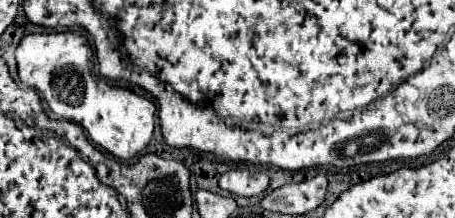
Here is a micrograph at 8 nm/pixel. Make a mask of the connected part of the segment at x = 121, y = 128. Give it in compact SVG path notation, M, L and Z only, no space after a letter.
M80 30L26 34L16 48L16 62L19 82L44 94L54 118L80 124L96 146L120 160L146 150L154 132L154 102L98 76L92 70L92 46L86 34Z

